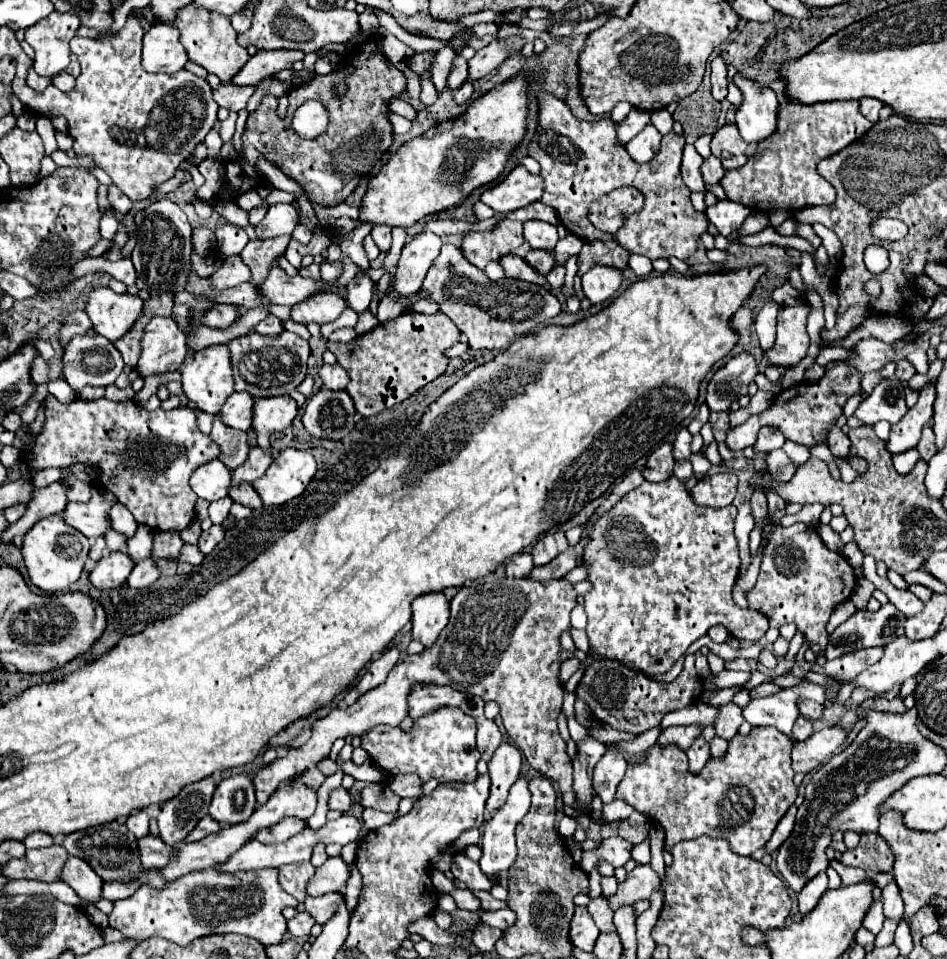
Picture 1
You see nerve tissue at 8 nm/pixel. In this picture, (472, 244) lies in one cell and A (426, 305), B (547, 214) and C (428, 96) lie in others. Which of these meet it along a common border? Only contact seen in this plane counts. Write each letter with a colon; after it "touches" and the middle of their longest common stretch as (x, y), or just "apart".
A: apart
B: touches (514, 220)
C: apart

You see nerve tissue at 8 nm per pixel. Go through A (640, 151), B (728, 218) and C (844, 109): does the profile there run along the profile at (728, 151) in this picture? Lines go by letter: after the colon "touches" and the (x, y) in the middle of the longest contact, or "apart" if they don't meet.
A: apart
B: apart
C: touches (746, 162)

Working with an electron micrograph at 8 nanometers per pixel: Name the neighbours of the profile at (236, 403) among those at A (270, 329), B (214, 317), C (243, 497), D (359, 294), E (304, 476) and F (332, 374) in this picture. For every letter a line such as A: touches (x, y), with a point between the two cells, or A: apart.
A: apart
B: apart
C: apart
D: apart
E: apart
F: apart

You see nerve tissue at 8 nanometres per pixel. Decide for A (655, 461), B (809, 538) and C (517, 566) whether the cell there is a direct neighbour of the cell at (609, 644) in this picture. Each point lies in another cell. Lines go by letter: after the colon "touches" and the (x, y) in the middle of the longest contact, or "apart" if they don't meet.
A: touches (659, 481)
B: touches (761, 613)
C: apart

